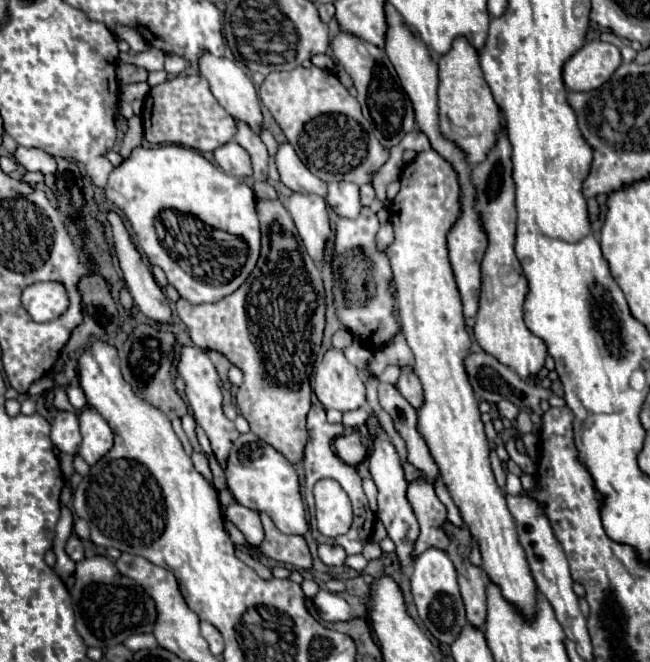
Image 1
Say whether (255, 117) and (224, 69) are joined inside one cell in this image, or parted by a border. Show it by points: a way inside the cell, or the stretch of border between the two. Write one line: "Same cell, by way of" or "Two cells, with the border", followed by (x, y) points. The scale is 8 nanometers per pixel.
Same cell, by way of (235, 80)

